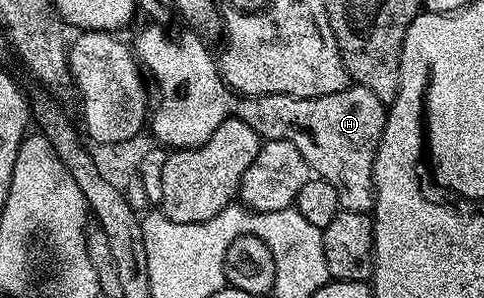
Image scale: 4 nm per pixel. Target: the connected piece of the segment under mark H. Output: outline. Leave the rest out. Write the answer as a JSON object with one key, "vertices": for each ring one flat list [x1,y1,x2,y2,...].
{"vertices":[[147,24,147,27,144,28,143,31,140,32,139,35,136,36,135,42,133,41,133,53,142,69,146,71,146,73,149,75,151,73,150,81,153,83,155,81,155,86,157,89,159,89,159,103,154,103,153,109,150,111,149,114,149,130,151,126,150,133,153,135,154,141,156,143,162,144,164,147,167,148,174,148,176,150,188,150,189,148,193,148,194,146,200,146,201,144,205,144,205,140,209,140,209,136,213,136,213,132,217,132,217,128,220,126,222,122,225,120,229,120,230,118,236,118,237,120,241,120,245,124,249,124,249,128,253,128,253,132,257,132,259,134,260,139,272,142,273,140,285,140,289,144,293,144,297,148,297,152,301,152,301,156,305,156,305,160,308,164,310,164,312,171,318,177,325,179,329,184,333,184,333,188,337,188,337,200,339,201,339,208,340,210,352,210,353,212,361,212,362,214,374,211,375,208,375,153,379,150,379,141,381,140,381,136,383,135,383,129,385,128,385,124,387,123,387,110,385,109,385,104,381,100,377,100,377,96,373,96,373,92,369,92,364,88,363,86,357,86,354,84,348,85,346,90,342,90,341,92,333,92,332,94,326,94,325,96,317,96,316,98,298,98,297,96,289,96,288,94,262,94,261,96,257,96,256,98,249,98,246,96,240,96,232,87,224,80,222,74,219,72,219,63,216,61,216,59,213,57,211,58,211,54,209,51,207,51,208,43,204,41,204,39,200,38,198,34,195,33,194,30,187,28,184,29,184,34,179,34,176,36,176,38,170,38,169,35,166,34,167,30,164,29,162,25,156,25,156,24]]}

